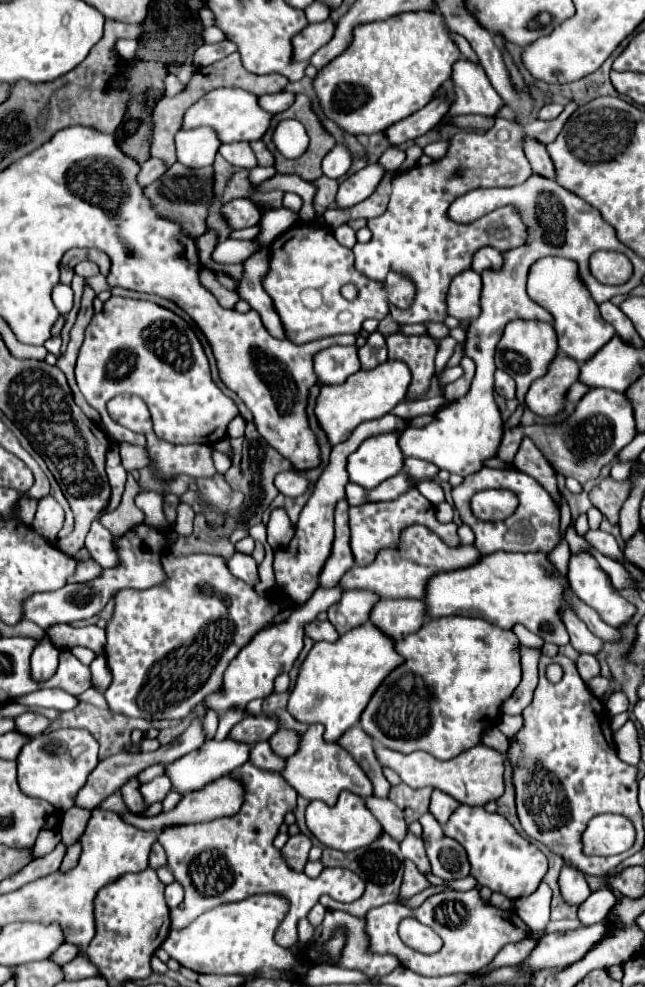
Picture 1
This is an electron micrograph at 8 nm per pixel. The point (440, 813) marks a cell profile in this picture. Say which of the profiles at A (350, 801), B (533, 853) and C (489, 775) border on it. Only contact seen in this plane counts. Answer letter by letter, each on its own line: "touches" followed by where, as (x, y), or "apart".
A: apart
B: touches (451, 815)
C: touches (448, 795)

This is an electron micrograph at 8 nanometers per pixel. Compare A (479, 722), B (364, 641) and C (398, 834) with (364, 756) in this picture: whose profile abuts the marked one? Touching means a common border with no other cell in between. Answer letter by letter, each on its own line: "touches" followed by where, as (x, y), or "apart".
A: touches (367, 733)
B: touches (347, 730)
C: touches (380, 797)

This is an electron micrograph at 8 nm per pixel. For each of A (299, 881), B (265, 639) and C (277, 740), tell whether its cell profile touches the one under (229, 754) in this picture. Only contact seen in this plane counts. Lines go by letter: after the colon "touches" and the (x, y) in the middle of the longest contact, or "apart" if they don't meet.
A: touches (238, 767)
B: touches (220, 740)
C: apart

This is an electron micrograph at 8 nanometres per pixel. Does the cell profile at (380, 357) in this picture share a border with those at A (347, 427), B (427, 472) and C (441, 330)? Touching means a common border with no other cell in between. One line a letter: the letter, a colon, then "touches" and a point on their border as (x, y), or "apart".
A: touches (375, 366)
B: apart
C: apart

